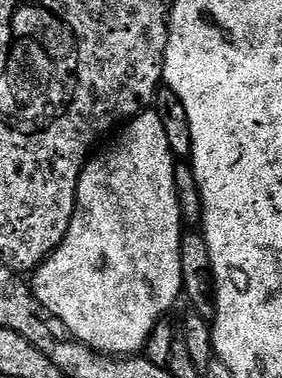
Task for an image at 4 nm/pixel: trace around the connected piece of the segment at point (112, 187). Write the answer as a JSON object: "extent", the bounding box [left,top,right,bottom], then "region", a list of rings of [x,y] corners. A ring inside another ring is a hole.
{"extent":[30,108,184,356],"region":[[[149,108],[143,114],[131,119],[112,140],[113,142],[101,154],[99,152],[93,153],[88,161],[85,162],[84,168],[80,172],[80,179],[78,180],[76,207],[74,208],[74,216],[70,220],[70,228],[66,228],[62,244],[58,244],[56,251],[49,254],[36,267],[31,275],[30,285],[32,293],[36,295],[37,303],[51,317],[57,318],[67,328],[69,335],[75,338],[76,341],[84,342],[90,349],[96,350],[100,354],[136,356],[145,349],[153,328],[168,314],[167,310],[175,304],[176,297],[178,299],[181,297],[184,289],[182,284],[182,264],[180,263],[182,223],[180,221],[180,209],[178,208],[178,196],[174,188],[174,172],[178,162],[170,148],[170,140],[166,140],[166,132],[162,128],[162,120],[156,115],[155,109]]]}

